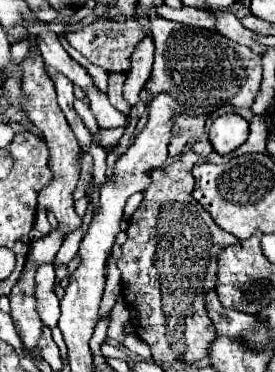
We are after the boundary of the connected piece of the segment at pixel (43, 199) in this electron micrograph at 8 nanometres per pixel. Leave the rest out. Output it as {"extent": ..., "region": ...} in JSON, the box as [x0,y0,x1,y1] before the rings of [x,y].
{"extent":[23,47,83,235],"region":[[[33,47],[27,55],[25,69],[23,69],[23,85],[25,85],[23,91],[27,91],[27,95],[31,99],[27,105],[27,117],[35,123],[37,129],[41,129],[41,133],[45,137],[45,143],[49,147],[49,169],[53,173],[51,181],[39,191],[37,203],[39,203],[39,209],[55,213],[59,225],[63,227],[63,235],[67,235],[69,231],[77,229],[83,223],[83,219],[73,209],[73,191],[79,181],[79,171],[75,165],[75,159],[79,153],[79,143],[77,143],[63,111],[57,105],[57,95],[55,95],[55,87],[53,87],[51,79],[47,79],[47,75],[43,75],[43,65],[45,63],[43,63],[37,47]]]}

